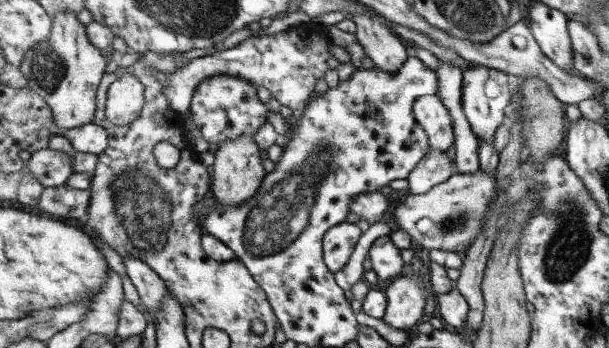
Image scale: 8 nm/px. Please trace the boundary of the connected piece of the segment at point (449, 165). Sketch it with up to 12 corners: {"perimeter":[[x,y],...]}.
{"perimeter":[[430,150],[407,179],[426,194],[457,173],[456,157]]}

